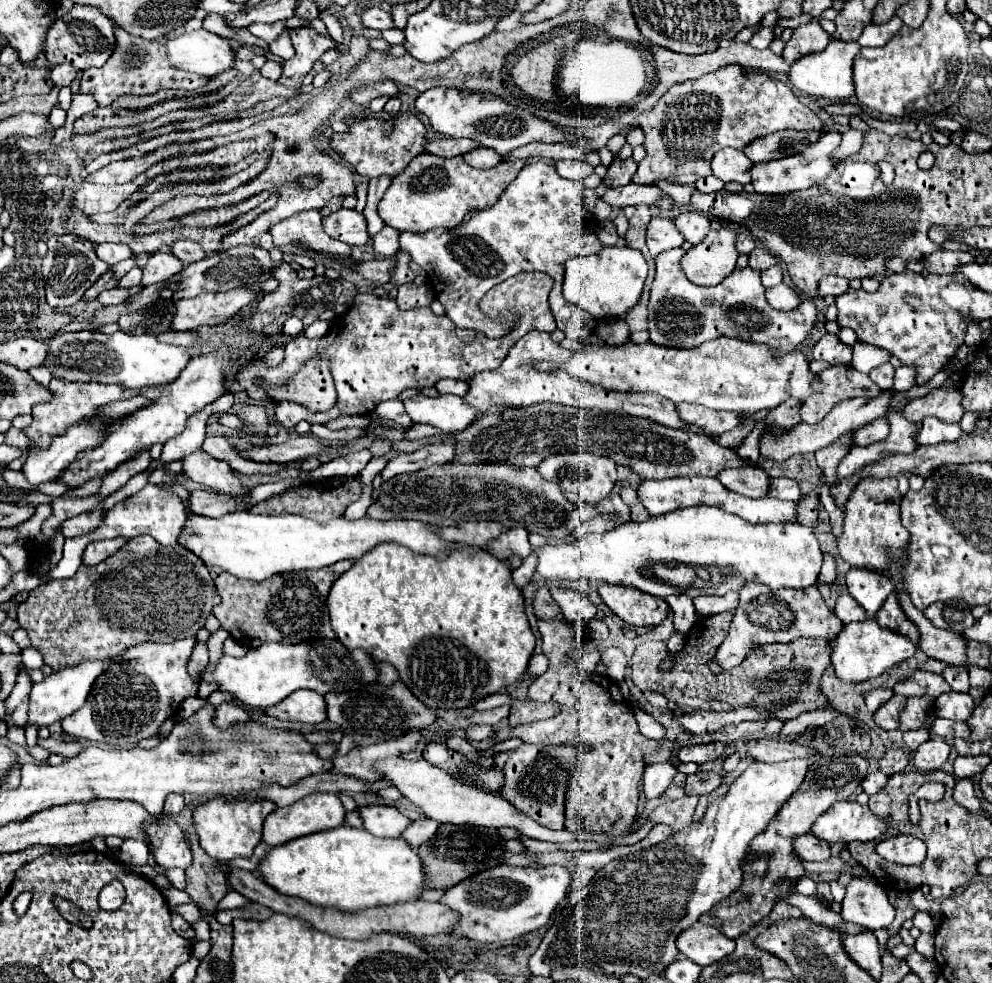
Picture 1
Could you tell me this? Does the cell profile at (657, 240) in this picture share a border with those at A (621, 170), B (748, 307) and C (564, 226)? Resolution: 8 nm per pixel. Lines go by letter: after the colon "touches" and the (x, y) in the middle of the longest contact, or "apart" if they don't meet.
A: apart
B: touches (667, 250)
C: apart

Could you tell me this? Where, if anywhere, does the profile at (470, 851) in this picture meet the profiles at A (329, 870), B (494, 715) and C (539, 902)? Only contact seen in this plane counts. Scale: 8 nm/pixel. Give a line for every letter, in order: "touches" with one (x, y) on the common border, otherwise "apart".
A: touches (424, 868)
B: apart
C: touches (474, 875)

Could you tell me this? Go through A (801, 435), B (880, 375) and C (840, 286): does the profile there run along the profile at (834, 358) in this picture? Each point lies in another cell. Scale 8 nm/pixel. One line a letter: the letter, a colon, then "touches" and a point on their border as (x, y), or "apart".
A: apart
B: apart
C: apart

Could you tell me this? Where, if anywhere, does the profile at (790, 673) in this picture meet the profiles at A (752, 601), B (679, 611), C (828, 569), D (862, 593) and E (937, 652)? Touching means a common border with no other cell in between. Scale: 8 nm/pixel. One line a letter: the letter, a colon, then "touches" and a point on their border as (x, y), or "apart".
A: touches (776, 642)
B: touches (692, 626)
C: apart
D: apart
E: apart

